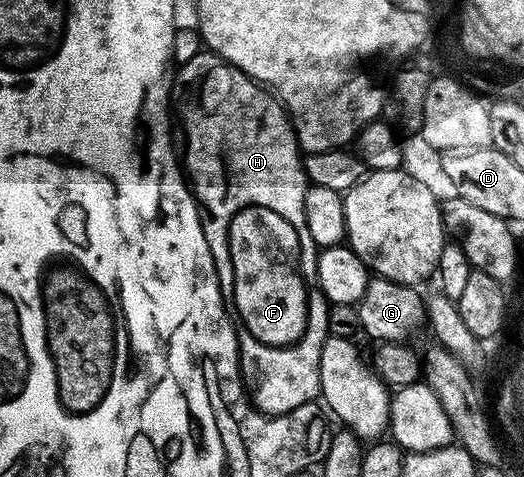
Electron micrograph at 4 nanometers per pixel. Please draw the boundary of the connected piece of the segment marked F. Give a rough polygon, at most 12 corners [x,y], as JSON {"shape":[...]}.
{"shape":[[270,207],[228,228],[240,323],[285,348],[306,332],[298,232]]}

